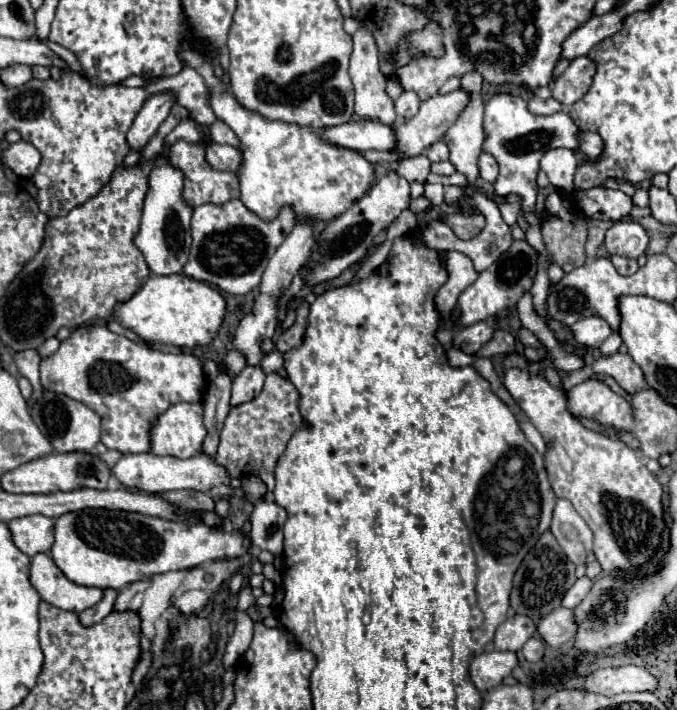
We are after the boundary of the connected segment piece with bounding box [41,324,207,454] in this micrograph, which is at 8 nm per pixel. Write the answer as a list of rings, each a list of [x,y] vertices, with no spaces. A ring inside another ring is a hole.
[[[85,324],[61,342],[59,350],[41,360],[43,390],[65,394],[101,418],[101,442],[123,454],[139,454],[151,448],[149,428],[157,414],[177,402],[201,402],[207,380],[201,360],[189,352],[167,354],[147,344],[137,344],[105,326]]]

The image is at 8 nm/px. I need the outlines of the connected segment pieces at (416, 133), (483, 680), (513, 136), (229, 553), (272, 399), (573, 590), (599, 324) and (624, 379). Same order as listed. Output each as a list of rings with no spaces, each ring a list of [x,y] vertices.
[[[461,88],[451,92],[451,94],[445,94],[445,96],[437,94],[425,102],[421,102],[421,108],[413,118],[405,120],[403,124],[393,126],[393,132],[395,132],[395,150],[393,152],[401,154],[403,158],[423,154],[433,142],[443,138],[447,128],[453,124],[453,120],[457,120],[459,112],[465,108],[465,104],[467,104],[467,96],[465,96],[465,92],[461,92]]]
[[[483,652],[471,660],[469,676],[479,692],[487,692],[503,682],[505,676],[517,666],[517,656],[513,652]]]
[[[495,94],[487,104],[485,104],[485,120],[483,120],[483,130],[485,130],[485,142],[483,150],[489,152],[497,164],[499,164],[499,176],[493,182],[493,190],[497,196],[507,196],[507,194],[521,194],[523,196],[523,208],[525,208],[525,218],[529,222],[527,230],[527,244],[535,248],[539,254],[537,258],[537,274],[533,280],[533,304],[535,310],[545,316],[545,300],[549,292],[549,276],[547,276],[547,252],[545,244],[541,238],[539,230],[539,216],[535,216],[535,196],[537,196],[537,172],[539,172],[539,160],[549,148],[569,148],[577,150],[577,126],[575,122],[565,114],[557,112],[553,116],[535,116],[527,110],[527,102],[519,96],[513,94]]]
[[[81,510],[55,520],[55,542],[51,558],[59,570],[75,584],[95,588],[123,588],[135,580],[145,580],[169,570],[193,568],[207,560],[239,558],[251,548],[251,538],[241,530],[223,532],[205,524],[161,520],[135,512]]]
[[[273,372],[267,376],[265,386],[257,398],[243,402],[239,406],[233,406],[229,410],[221,430],[221,442],[215,454],[215,462],[223,466],[231,478],[233,478],[233,472],[241,472],[241,470],[253,472],[267,484],[271,492],[275,486],[273,470],[275,470],[277,458],[283,454],[291,436],[303,426],[305,426],[305,420],[299,412],[297,388],[293,386],[291,380]]]
[[[587,576],[579,578],[579,580],[569,588],[569,592],[565,594],[565,598],[563,598],[563,606],[565,606],[565,608],[573,608],[573,606],[577,606],[577,604],[583,600],[583,596],[589,592],[591,584],[593,584],[593,582],[591,582]]]
[[[601,316],[581,318],[571,326],[575,340],[585,348],[599,348],[603,340],[613,332],[611,326]]]
[[[615,352],[611,356],[599,356],[593,362],[593,372],[595,374],[607,374],[611,378],[615,378],[619,382],[619,386],[623,390],[627,390],[629,394],[639,392],[641,388],[645,388],[645,378],[641,368],[633,362],[633,358],[629,354],[621,354]]]

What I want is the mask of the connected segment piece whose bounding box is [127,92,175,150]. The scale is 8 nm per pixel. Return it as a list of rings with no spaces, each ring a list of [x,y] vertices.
[[[161,92],[157,96],[147,98],[141,112],[133,120],[133,126],[127,132],[127,144],[131,150],[143,150],[149,144],[149,140],[153,138],[161,122],[167,118],[173,104],[175,100],[169,92]]]

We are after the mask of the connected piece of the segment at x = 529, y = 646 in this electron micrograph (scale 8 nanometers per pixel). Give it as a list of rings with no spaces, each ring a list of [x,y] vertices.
[[[529,638],[523,646],[523,656],[529,660],[529,662],[537,662],[541,660],[543,656],[543,650],[545,650],[545,642],[541,638]]]

